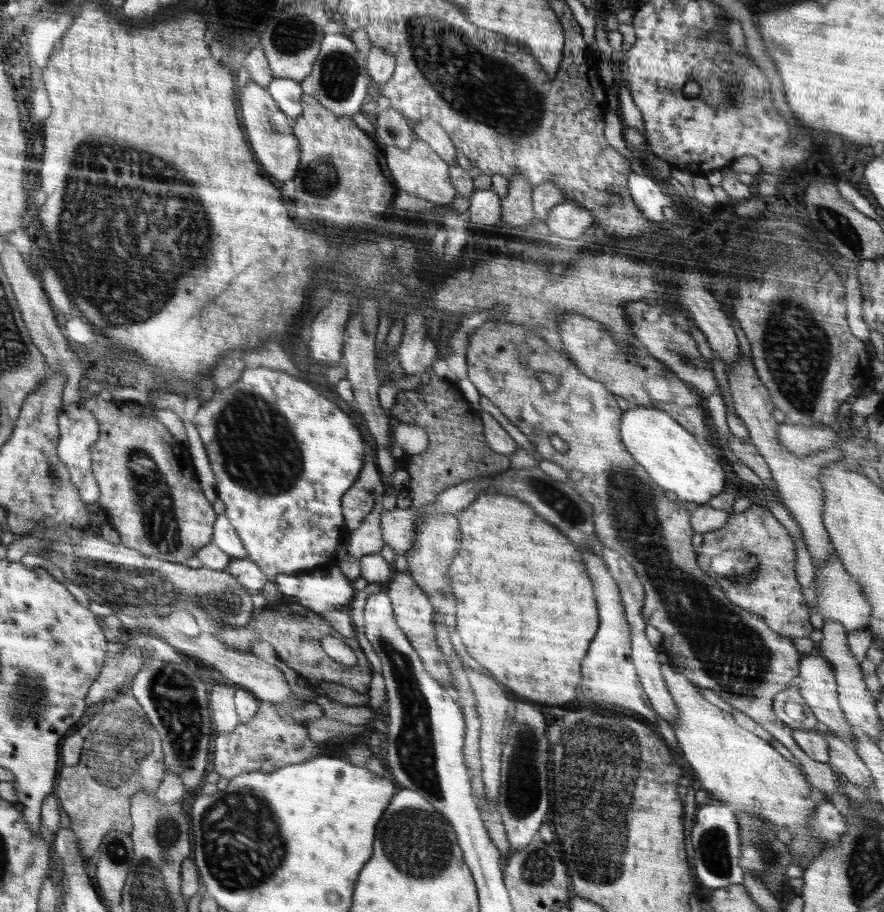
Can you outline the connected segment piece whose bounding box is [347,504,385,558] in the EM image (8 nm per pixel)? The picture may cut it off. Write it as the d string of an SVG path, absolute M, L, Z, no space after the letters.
M373 506L372 512L366 516L362 524L350 535L348 554L360 558L370 553L380 553L385 542L381 529L382 506Z

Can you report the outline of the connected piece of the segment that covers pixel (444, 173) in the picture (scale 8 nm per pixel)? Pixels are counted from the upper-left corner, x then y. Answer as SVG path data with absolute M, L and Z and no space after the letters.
M416 138L408 150L398 147L387 147L385 149L386 164L391 177L395 180L398 189L406 190L411 195L424 198L437 205L452 203L457 192L451 183L449 166L443 162L443 158L428 146L427 142Z

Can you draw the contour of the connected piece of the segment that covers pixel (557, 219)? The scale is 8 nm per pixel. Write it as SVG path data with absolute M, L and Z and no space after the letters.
M565 200L549 210L545 218L546 226L554 238L574 240L582 236L586 229L592 229L595 216L591 210L577 202Z

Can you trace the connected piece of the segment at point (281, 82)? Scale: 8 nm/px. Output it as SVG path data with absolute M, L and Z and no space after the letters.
M273 77L267 89L278 108L280 108L291 121L302 115L303 92L300 81Z

